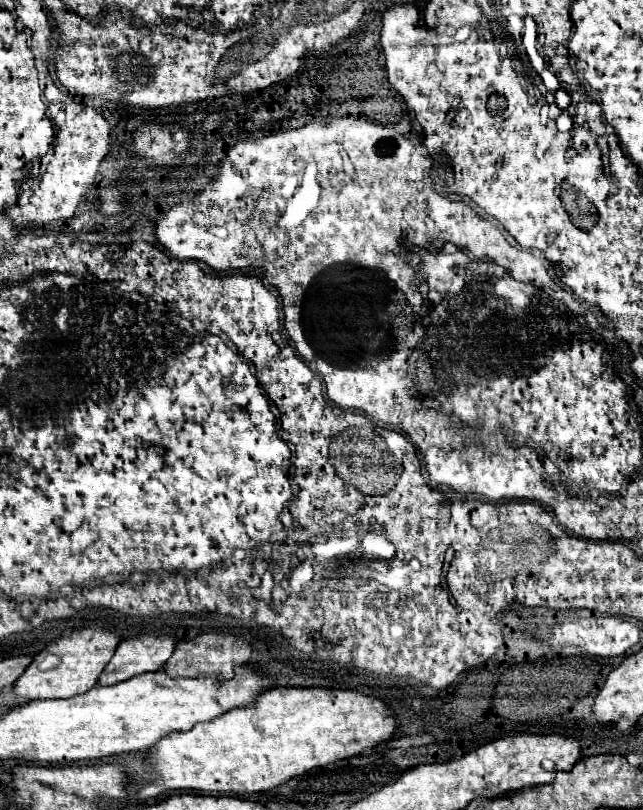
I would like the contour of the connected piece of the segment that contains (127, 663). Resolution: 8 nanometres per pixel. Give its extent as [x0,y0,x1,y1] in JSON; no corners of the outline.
[99,634,175,686]

